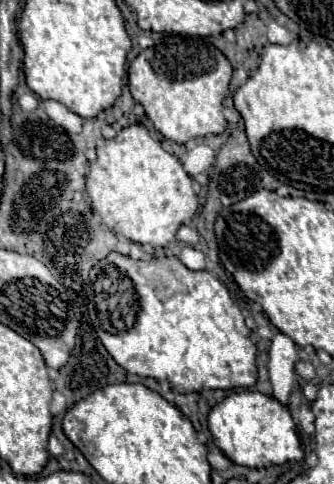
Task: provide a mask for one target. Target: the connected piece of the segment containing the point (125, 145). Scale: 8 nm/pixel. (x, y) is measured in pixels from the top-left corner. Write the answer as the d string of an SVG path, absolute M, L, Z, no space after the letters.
M131 125L117 137L97 147L97 159L89 165L85 189L103 225L135 243L167 247L175 233L197 211L197 195L177 157L163 151L159 141L143 125Z

